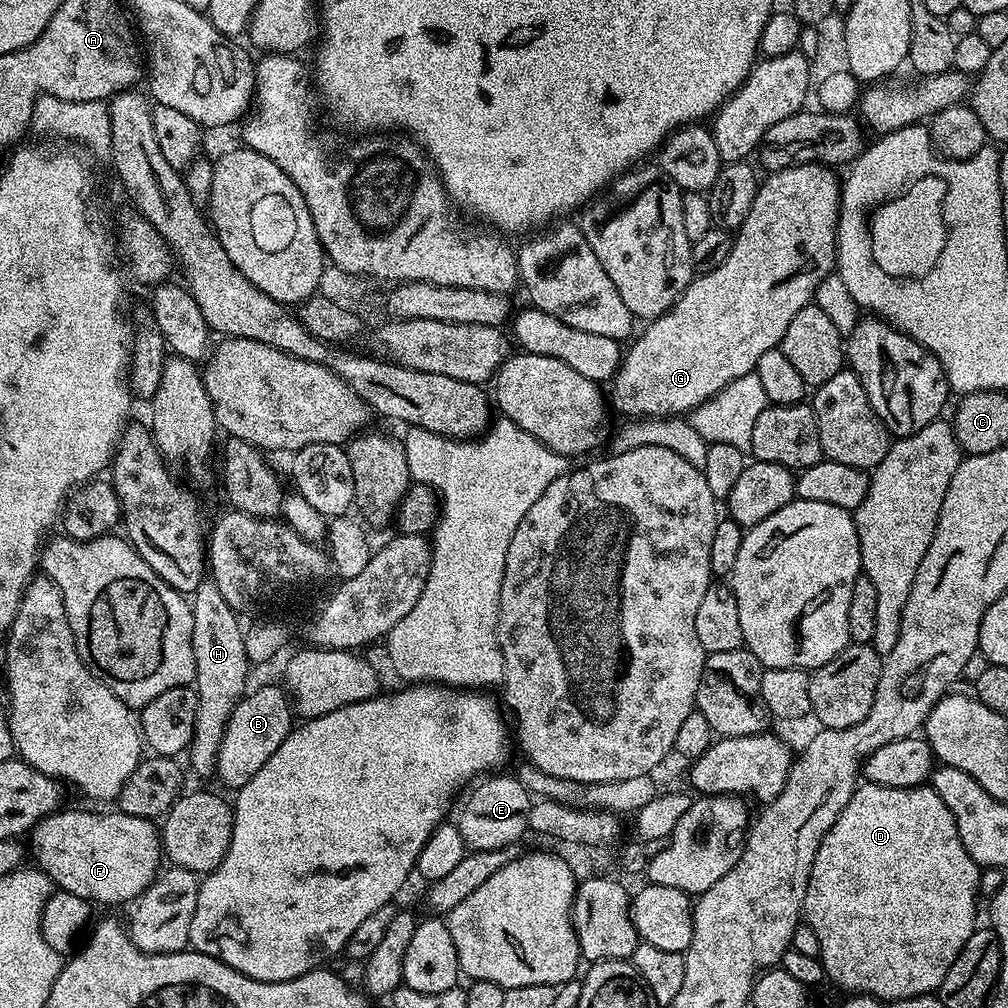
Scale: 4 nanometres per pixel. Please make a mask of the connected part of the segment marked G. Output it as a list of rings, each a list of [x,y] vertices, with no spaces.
[[[799,164],[765,175],[765,180],[763,177],[754,206],[750,206],[746,222],[735,233],[730,258],[714,270],[699,273],[674,306],[658,319],[647,321],[644,333],[627,345],[620,369],[610,384],[610,404],[615,411],[617,408],[624,418],[683,417],[734,382],[734,378],[755,373],[758,358],[779,345],[794,314],[813,303],[818,286],[833,275],[842,180],[832,172],[835,171],[826,164]]]

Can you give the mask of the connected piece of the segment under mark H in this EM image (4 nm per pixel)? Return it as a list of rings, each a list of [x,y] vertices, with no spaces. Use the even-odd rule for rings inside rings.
[[[211,580],[201,583],[193,592],[190,603],[194,622],[191,631],[196,674],[194,694],[198,698],[198,710],[195,711],[195,733],[186,749],[186,757],[188,756],[191,768],[198,775],[211,777],[215,773],[217,752],[229,716],[247,689],[246,676],[250,661],[244,628],[237,618],[239,615],[226,602],[226,598],[222,597],[222,592],[215,583]]]

